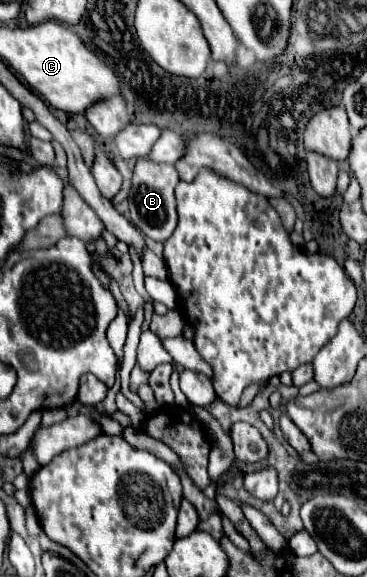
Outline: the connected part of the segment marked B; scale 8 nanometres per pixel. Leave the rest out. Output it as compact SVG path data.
M138 159L132 175L132 189L128 197L130 205L130 219L132 223L150 239L154 241L166 241L174 229L176 229L176 201L174 201L174 189L180 181L178 171L170 163L154 163L150 159Z

